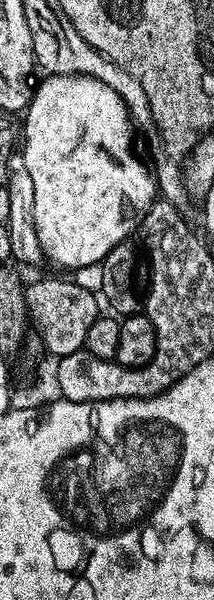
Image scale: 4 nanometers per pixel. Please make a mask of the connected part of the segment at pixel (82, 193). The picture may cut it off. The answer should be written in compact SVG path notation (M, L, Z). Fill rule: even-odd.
M47 76L43 81L38 81L34 89L30 104L25 109L25 115L21 120L21 164L33 178L34 187L34 217L36 218L37 236L40 238L40 244L43 246L44 255L55 264L60 264L63 268L74 270L81 266L100 263L113 246L117 246L122 240L128 239L131 231L137 229L143 223L143 216L149 210L149 206L157 198L157 189L155 187L155 177L149 171L148 165L138 160L131 153L131 132L133 125L131 117L127 114L127 108L123 105L123 99L116 95L113 90L99 80L93 80L88 76Z

